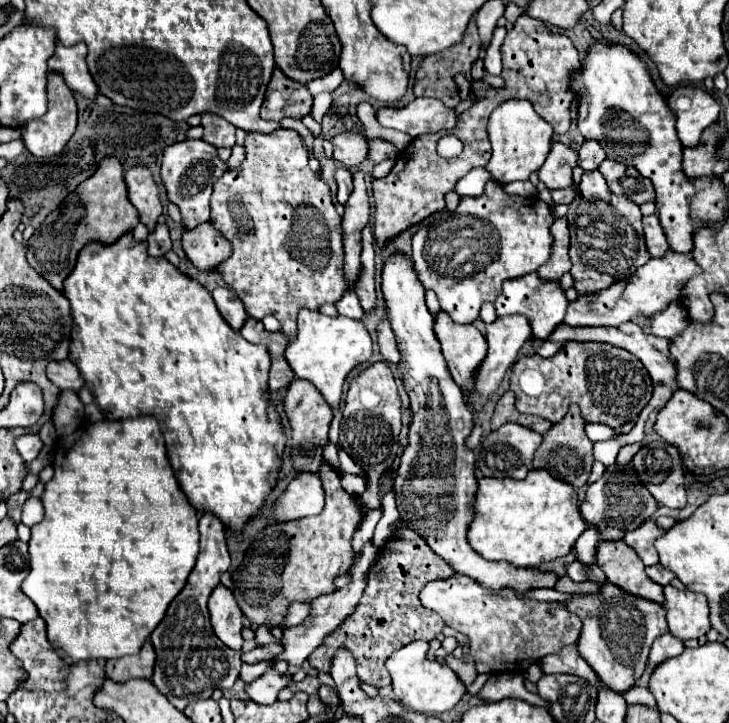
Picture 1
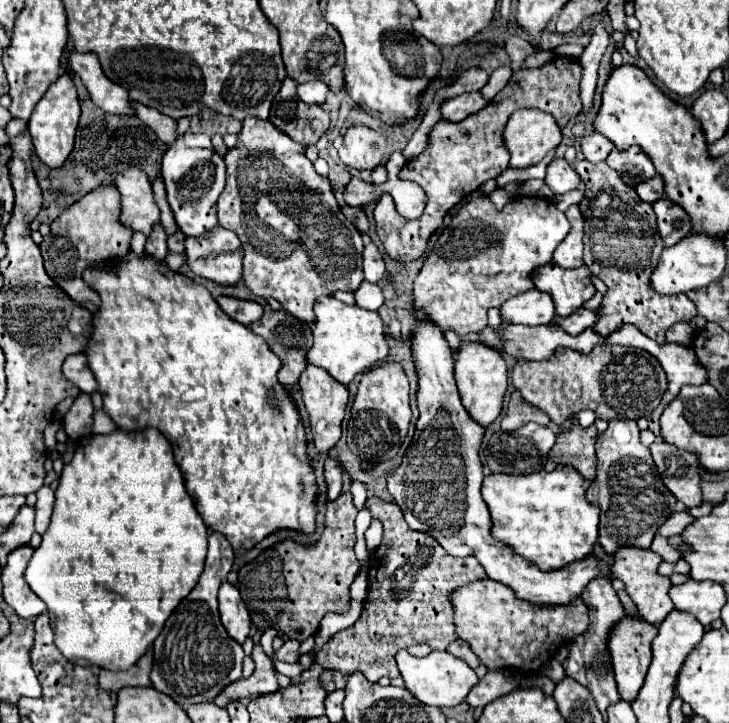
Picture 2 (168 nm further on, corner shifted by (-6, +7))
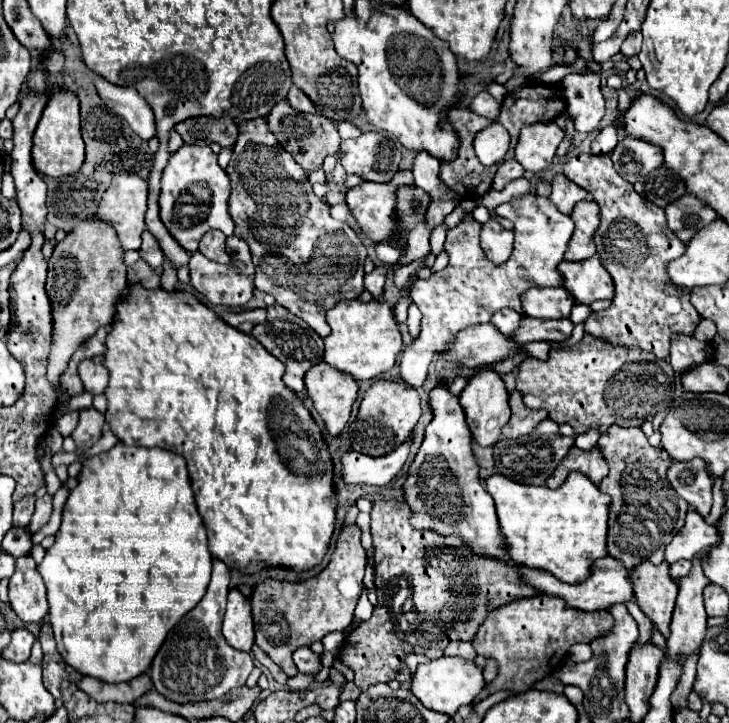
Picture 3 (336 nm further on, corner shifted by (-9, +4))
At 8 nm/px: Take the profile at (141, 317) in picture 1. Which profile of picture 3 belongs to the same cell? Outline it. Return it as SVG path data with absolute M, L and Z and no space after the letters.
M128 286L128 294L116 302L116 314L112 320L112 328L106 338L106 352L104 352L104 366L110 372L110 384L106 388L108 410L106 422L110 430L120 438L124 444L138 444L138 446L158 446L168 452L180 454L186 460L192 490L196 496L198 512L204 520L208 530L208 544L214 558L226 562L230 568L236 568L244 574L260 572L268 566L286 566L294 570L308 570L322 562L330 536L334 532L334 518L336 518L336 500L332 498L332 458L328 446L322 438L318 424L312 420L310 412L304 408L302 400L284 386L284 364L278 358L272 358L256 338L228 326L218 318L214 310L204 306L192 292L168 292L168 290L144 290L142 286Z

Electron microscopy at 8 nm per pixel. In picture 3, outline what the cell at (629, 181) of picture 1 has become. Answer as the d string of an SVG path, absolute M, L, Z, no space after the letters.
M622 138L610 158L616 170L630 184L634 184L638 176L650 174L654 168L658 168L664 162L662 150L658 146L636 138Z

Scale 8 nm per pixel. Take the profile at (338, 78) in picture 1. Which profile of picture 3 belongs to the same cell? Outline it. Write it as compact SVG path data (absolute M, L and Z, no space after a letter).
M296 86L290 88L288 102L292 102L292 106L300 112L316 112L316 106L312 106L312 100L308 96L304 96L304 92L300 92Z

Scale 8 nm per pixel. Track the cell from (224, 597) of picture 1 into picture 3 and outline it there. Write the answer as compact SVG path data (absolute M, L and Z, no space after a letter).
M236 588L228 592L228 608L224 614L222 634L236 650L250 652L254 646L254 622L250 614L250 600L244 598Z

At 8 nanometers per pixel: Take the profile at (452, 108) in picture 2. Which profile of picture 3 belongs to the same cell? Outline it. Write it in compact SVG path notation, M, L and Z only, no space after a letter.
M478 92L476 96L472 96L472 102L468 106L474 114L480 114L480 116L486 116L490 120L494 120L500 112L500 104L488 94L488 92Z

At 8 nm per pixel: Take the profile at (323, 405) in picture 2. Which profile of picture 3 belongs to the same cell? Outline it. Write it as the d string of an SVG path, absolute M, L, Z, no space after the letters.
M320 362L306 374L306 390L316 412L322 416L326 430L332 436L338 436L350 418L358 384L348 374Z

